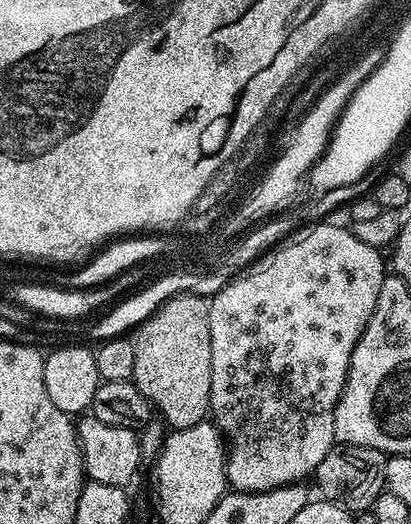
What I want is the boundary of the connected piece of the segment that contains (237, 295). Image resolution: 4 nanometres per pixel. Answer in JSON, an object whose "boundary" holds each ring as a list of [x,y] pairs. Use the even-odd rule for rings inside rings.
{"boundary":[[[315,225],[300,241],[291,241],[288,245],[273,250],[272,253],[267,251],[256,257],[246,271],[240,272],[234,279],[229,280],[210,298],[211,407],[209,417],[215,428],[225,438],[227,483],[234,492],[260,493],[282,485],[306,482],[314,474],[317,463],[321,463],[321,459],[325,459],[332,445],[336,444],[335,408],[341,391],[345,387],[353,347],[365,331],[369,323],[369,315],[373,313],[373,307],[377,307],[377,291],[381,291],[381,283],[385,276],[383,256],[380,250],[369,247],[369,243],[361,243],[361,239],[357,239],[357,235],[353,235],[350,228],[342,229],[339,225]]]}

